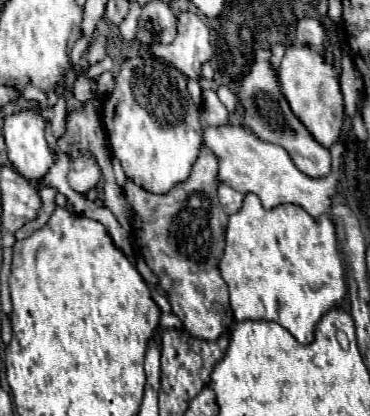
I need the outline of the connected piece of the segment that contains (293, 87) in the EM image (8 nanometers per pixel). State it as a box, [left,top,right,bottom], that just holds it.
[278,45,344,147]

